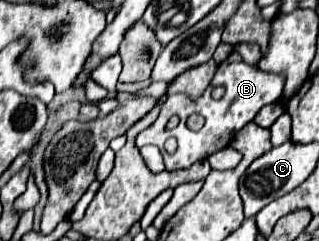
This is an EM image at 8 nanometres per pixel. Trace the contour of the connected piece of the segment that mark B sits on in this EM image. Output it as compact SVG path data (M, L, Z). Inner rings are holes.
M230 53L230 57L226 61L222 61L216 69L216 75L212 79L212 85L198 97L198 99L190 99L188 95L184 93L178 93L178 95L168 95L168 99L164 101L162 109L160 109L160 115L158 119L154 121L152 129L144 129L138 134L135 140L135 144L138 149L145 145L156 145L164 157L164 163L166 163L166 171L174 171L174 169L188 169L192 163L200 161L200 159L208 159L212 153L224 149L236 131L240 131L246 123L250 123L254 119L254 115L268 103L276 103L280 97L282 97L282 89L284 89L284 77L276 75L276 73L266 73L266 71L260 71L258 67L252 67L248 63L242 61L242 57L238 53ZM214 85L222 85L226 89L224 97L220 101L214 101L210 97L210 91ZM192 113L200 113L206 123L200 131L190 131L186 127L186 119L188 115ZM172 115L178 115L180 117L180 123L178 127L166 131L166 123ZM168 137L176 137L178 141L178 149L174 155L168 155L164 151L164 141Z

